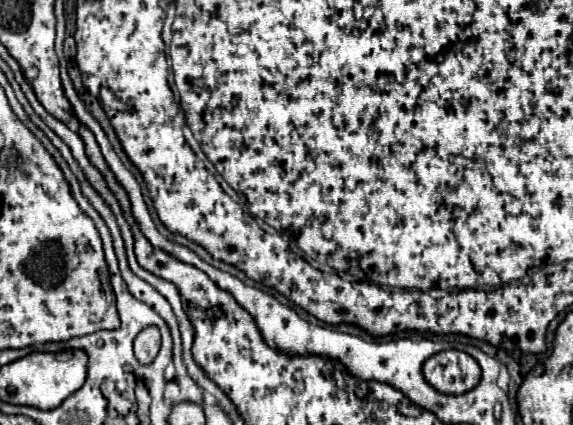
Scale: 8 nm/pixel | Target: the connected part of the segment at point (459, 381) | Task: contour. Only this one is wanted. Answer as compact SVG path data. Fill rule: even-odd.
M444 350L424 362L424 378L442 394L464 394L480 380L480 366L466 352Z

